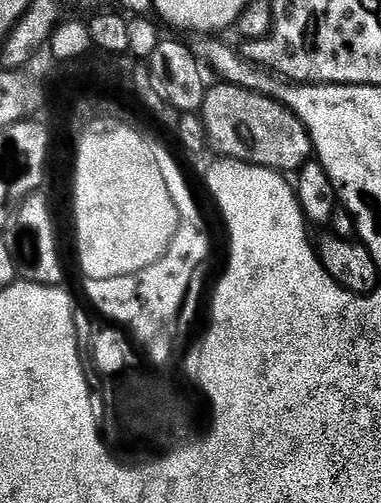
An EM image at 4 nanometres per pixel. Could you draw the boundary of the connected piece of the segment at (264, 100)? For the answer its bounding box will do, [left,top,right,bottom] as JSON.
[199,82,314,174]

